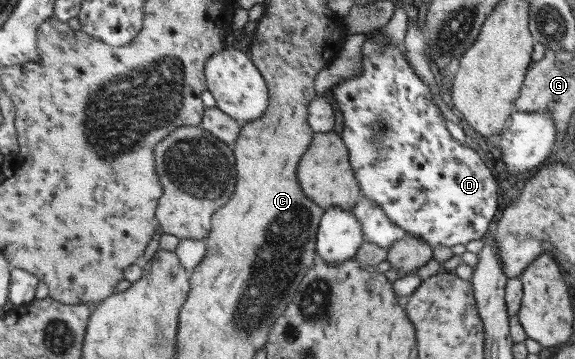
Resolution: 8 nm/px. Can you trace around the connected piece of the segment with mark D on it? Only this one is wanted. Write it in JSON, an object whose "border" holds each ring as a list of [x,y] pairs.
{"border":[[[383,28],[365,34],[367,41],[363,47],[363,73],[359,77],[349,78],[333,87],[335,101],[339,111],[343,115],[343,130],[341,136],[347,148],[350,150],[350,159],[356,172],[356,177],[361,183],[362,191],[371,200],[377,201],[386,212],[386,215],[393,220],[396,225],[403,227],[409,234],[409,238],[424,238],[432,248],[437,244],[445,246],[455,246],[455,244],[467,244],[471,240],[481,240],[487,232],[492,232],[491,222],[499,210],[499,198],[497,198],[497,180],[489,166],[483,162],[483,158],[473,150],[473,146],[459,144],[451,132],[445,126],[447,116],[444,116],[443,108],[440,108],[439,101],[433,96],[432,89],[417,75],[417,70],[413,69],[412,62],[409,62],[406,45],[397,45],[397,42],[389,41],[389,37],[383,35]]]}

